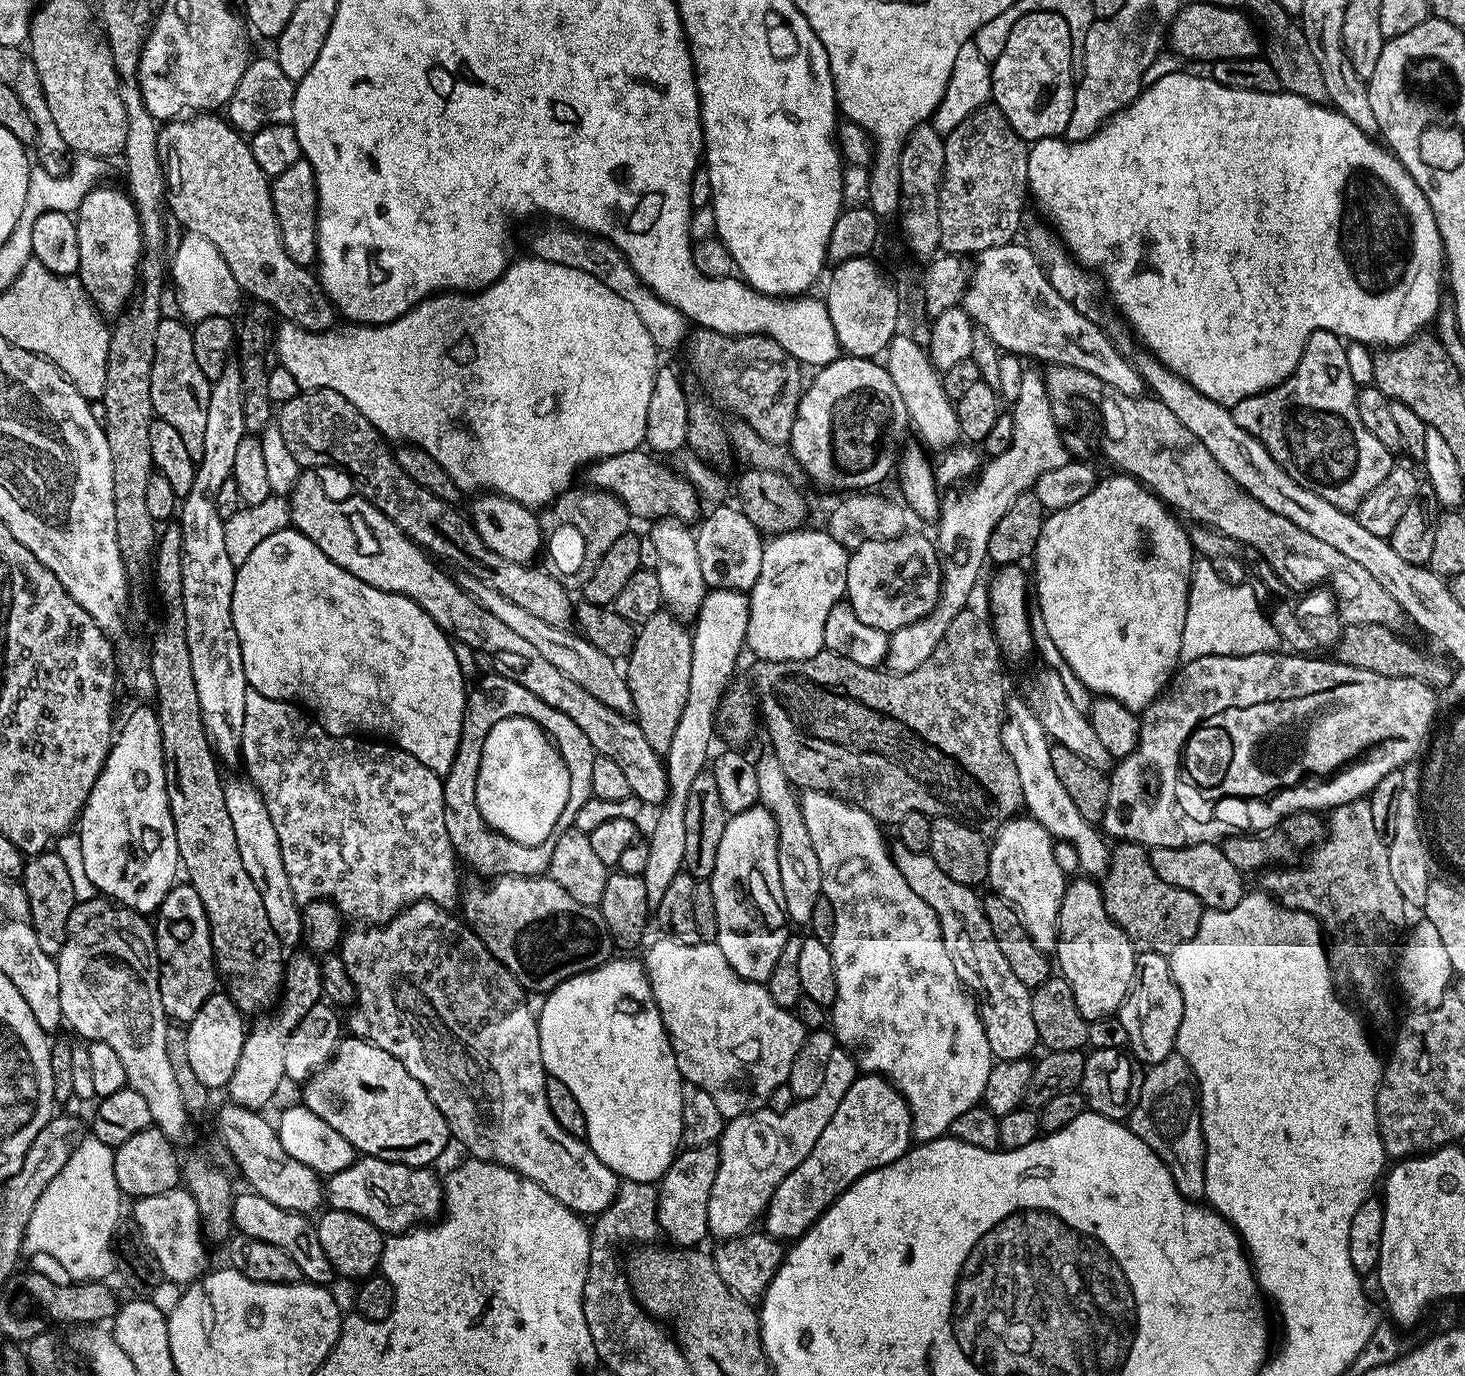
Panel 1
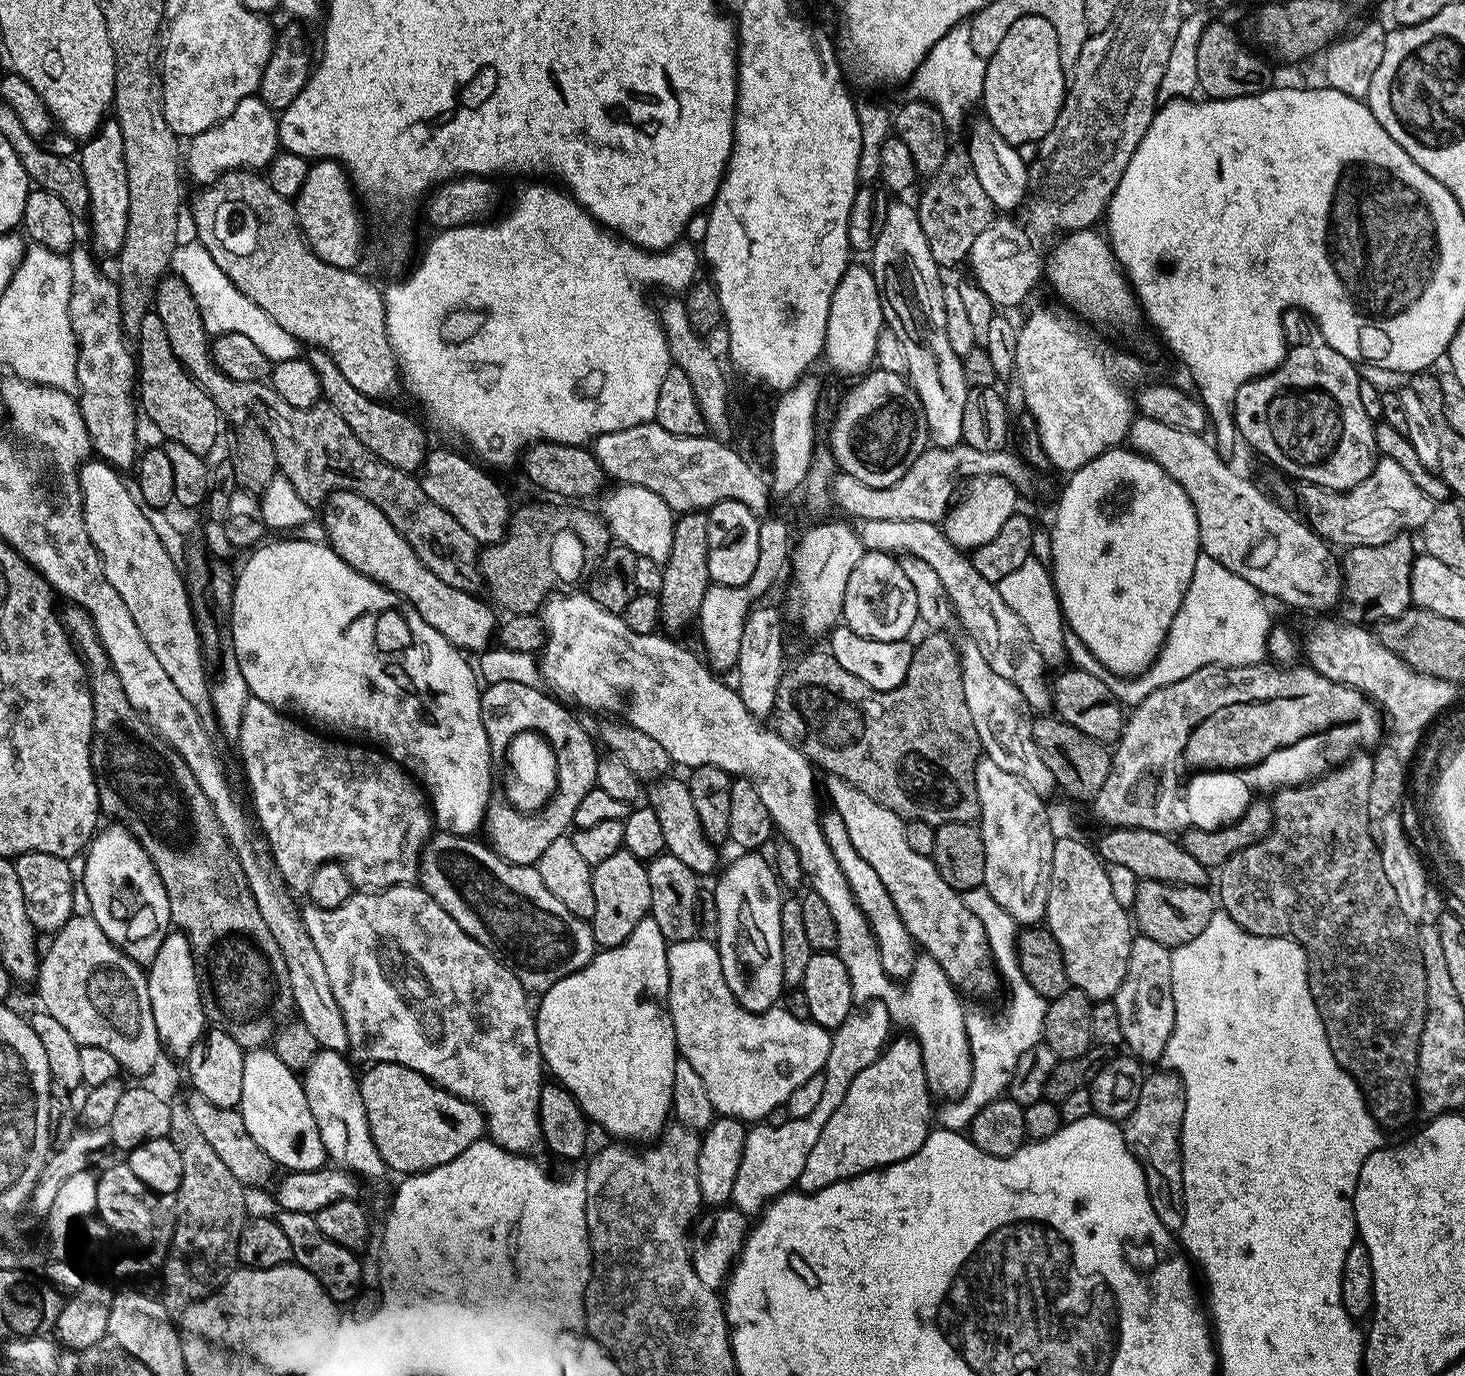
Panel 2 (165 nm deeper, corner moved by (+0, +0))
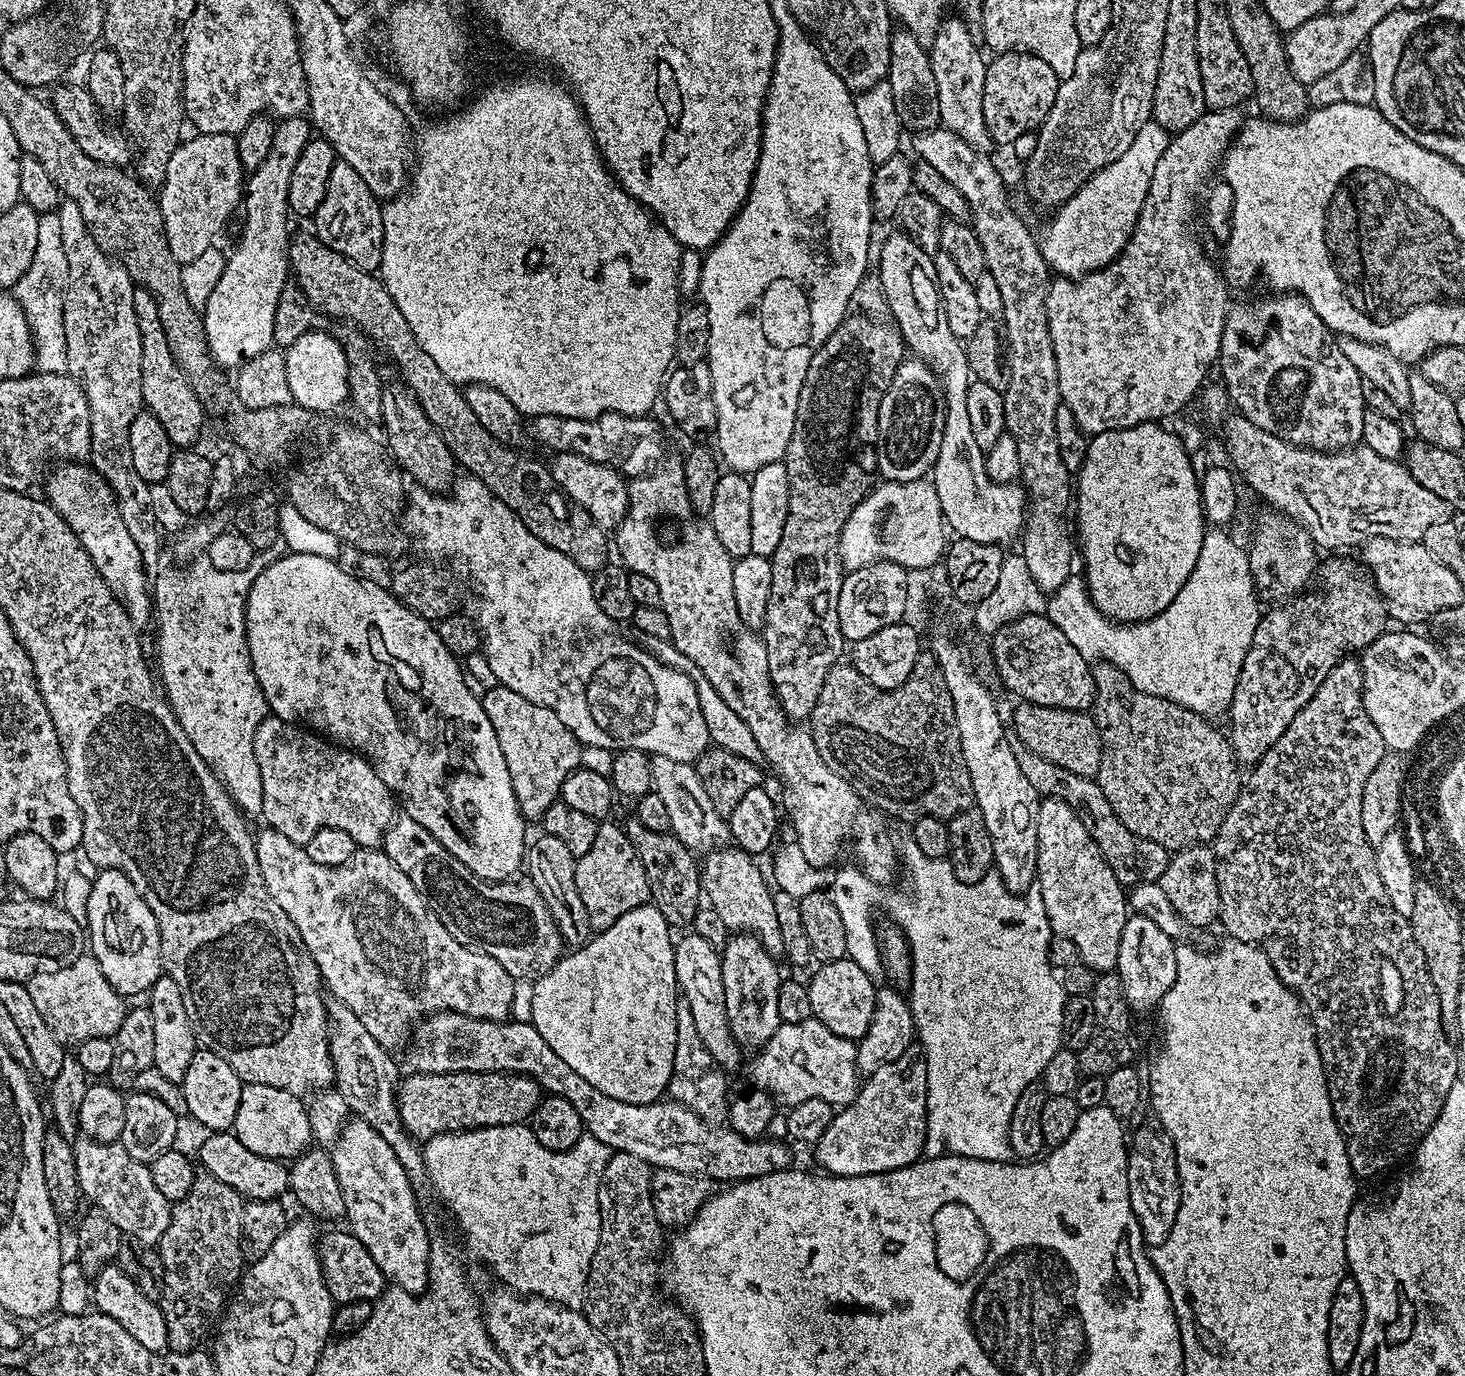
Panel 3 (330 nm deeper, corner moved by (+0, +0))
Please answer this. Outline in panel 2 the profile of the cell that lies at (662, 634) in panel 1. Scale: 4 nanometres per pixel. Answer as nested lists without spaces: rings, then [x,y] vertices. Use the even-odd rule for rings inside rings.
[[[707,511],[682,512],[676,516],[674,542],[670,546],[670,558],[663,561],[660,598],[660,622],[669,633],[680,632],[700,614],[702,598],[710,587],[710,566],[708,565],[708,543],[710,522]]]

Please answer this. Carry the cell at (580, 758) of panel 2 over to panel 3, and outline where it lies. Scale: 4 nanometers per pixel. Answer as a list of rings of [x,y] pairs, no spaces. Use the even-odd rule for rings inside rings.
[[[499,686],[487,689],[483,698],[486,718],[498,734],[498,746],[502,746],[502,758],[510,770],[510,782],[514,786],[514,798],[525,821],[543,821],[546,810],[560,799],[562,784],[575,768],[581,767],[581,743],[562,726],[562,718],[546,706],[535,705],[522,694]]]

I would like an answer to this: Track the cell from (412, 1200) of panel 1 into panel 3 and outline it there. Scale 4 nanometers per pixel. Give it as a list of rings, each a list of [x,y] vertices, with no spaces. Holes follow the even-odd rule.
[[[232,1130],[212,1132],[205,1136],[208,1137],[200,1144],[199,1167],[214,1178],[218,1178],[218,1182],[226,1182],[226,1186],[233,1188],[245,1201],[280,1200],[283,1192],[285,1195],[289,1191],[289,1165],[285,1161],[254,1154],[254,1150],[242,1146],[242,1142]]]

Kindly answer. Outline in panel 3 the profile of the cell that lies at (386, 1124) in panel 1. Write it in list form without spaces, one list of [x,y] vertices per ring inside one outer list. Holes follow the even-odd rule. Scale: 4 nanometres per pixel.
[[[412,1072],[401,1079],[396,1093],[396,1105],[408,1134],[421,1142],[430,1141],[443,1132],[525,1123],[541,1099],[542,1089],[537,1080],[507,1072]]]

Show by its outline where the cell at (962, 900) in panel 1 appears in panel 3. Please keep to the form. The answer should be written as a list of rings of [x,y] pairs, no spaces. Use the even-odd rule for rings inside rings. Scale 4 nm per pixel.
[[[679,455],[672,456],[669,460],[661,459],[655,467],[628,484],[628,513],[624,515],[620,527],[615,529],[614,548],[615,551],[616,548],[620,551],[619,559],[629,573],[641,572],[658,584],[661,595],[659,607],[664,609],[670,622],[672,643],[702,670],[727,706],[750,726],[750,734],[754,734],[754,742],[758,742],[765,761],[769,765],[772,763],[777,774],[784,779],[789,792],[788,808],[792,811],[792,828],[796,831],[794,842],[801,848],[806,862],[815,868],[827,869],[827,864],[839,854],[844,839],[852,836],[856,843],[855,863],[874,881],[885,882],[890,879],[896,872],[896,864],[898,868],[898,844],[897,841],[892,841],[892,836],[888,833],[889,821],[861,800],[850,782],[846,782],[837,772],[830,770],[826,762],[822,762],[822,754],[818,754],[818,746],[814,746],[811,731],[789,719],[780,707],[772,687],[764,641],[742,622],[737,603],[734,602],[734,558],[726,554],[726,546],[718,542],[718,534],[714,534],[711,523],[701,518],[690,506],[684,485],[684,461]]]

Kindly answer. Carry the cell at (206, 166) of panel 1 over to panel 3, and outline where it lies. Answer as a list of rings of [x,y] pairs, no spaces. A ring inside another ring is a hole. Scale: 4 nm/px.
[[[314,234],[300,236],[293,244],[291,241],[286,248],[286,260],[290,265],[291,275],[292,272],[296,275],[293,276],[295,283],[299,284],[301,290],[306,294],[306,298],[318,311],[338,320],[347,320],[349,324],[361,328],[373,345],[378,346],[379,351],[381,348],[396,363],[396,368],[400,371],[397,372],[399,379],[412,387],[414,398],[418,398],[422,410],[426,410],[430,422],[434,422],[438,434],[444,439],[450,450],[453,461],[459,467],[461,464],[467,475],[478,478],[497,498],[506,502],[506,506],[510,506],[510,510],[514,510],[514,514],[524,523],[526,530],[530,530],[530,534],[534,534],[534,538],[538,538],[542,542],[546,542],[546,546],[566,554],[566,558],[573,560],[582,571],[589,574],[596,573],[599,568],[603,568],[605,564],[609,563],[610,540],[609,537],[608,540],[604,537],[607,536],[605,529],[601,528],[598,522],[594,522],[594,518],[590,518],[590,514],[586,510],[582,510],[582,506],[570,503],[568,497],[553,482],[547,463],[539,464],[538,461],[531,460],[528,456],[520,456],[524,454],[517,449],[507,448],[505,444],[498,442],[498,438],[494,438],[494,434],[489,434],[482,427],[482,422],[478,422],[474,410],[470,410],[470,402],[466,402],[463,391],[453,380],[446,378],[446,374],[442,374],[442,370],[438,367],[438,362],[434,362],[434,358],[430,358],[430,354],[426,354],[426,350],[422,350],[422,346],[418,346],[418,338],[414,338],[414,330],[410,330],[410,325],[406,323],[402,310],[398,310],[398,302],[394,302],[394,298],[390,298],[390,290],[386,290],[379,275],[362,270],[356,264],[351,264],[345,256],[330,250],[330,246],[326,246]]]

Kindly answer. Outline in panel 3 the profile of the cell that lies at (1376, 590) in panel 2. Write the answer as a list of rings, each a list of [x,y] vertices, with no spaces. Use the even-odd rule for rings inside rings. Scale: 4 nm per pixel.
[[[1332,554],[1328,561],[1317,567],[1314,587],[1303,594],[1285,599],[1277,603],[1273,612],[1265,611],[1254,630],[1254,638],[1250,642],[1250,650],[1246,650],[1246,658],[1242,662],[1242,670],[1238,674],[1236,689],[1232,692],[1232,732],[1230,739],[1232,750],[1241,765],[1255,766],[1286,734],[1290,722],[1294,722],[1294,714],[1314,698],[1318,686],[1326,682],[1326,674],[1334,670],[1336,663],[1345,654],[1356,654],[1368,648],[1382,635],[1390,624],[1388,608],[1376,589],[1376,579],[1359,559],[1351,560],[1348,554]]]

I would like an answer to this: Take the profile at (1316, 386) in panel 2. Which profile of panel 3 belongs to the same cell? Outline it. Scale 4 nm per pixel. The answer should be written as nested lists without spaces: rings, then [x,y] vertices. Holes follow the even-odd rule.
[[[1268,294],[1265,300],[1256,300],[1253,304],[1233,303],[1228,310],[1228,317],[1222,330],[1222,346],[1220,347],[1220,359],[1218,372],[1222,377],[1222,383],[1228,390],[1229,401],[1234,405],[1239,415],[1245,416],[1254,426],[1262,426],[1262,430],[1272,432],[1278,438],[1282,438],[1288,444],[1295,444],[1297,448],[1313,448],[1319,452],[1342,452],[1345,448],[1355,448],[1362,441],[1362,418],[1365,414],[1364,399],[1362,398],[1362,380],[1358,370],[1350,366],[1346,354],[1338,350],[1337,337],[1328,331],[1328,327],[1322,322],[1322,318],[1314,310],[1306,298],[1295,294]]]

